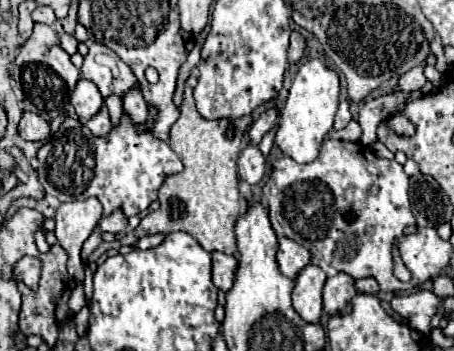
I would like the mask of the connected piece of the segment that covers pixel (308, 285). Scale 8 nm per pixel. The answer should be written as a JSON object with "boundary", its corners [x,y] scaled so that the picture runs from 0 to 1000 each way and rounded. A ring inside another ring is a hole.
{"boundary":[[[676,755],[667,778],[650,795],[650,823],[645,823],[645,880],[676,915],[676,920],[703,920],[707,915],[707,835],[716,812],[716,778],[694,761]]]}

